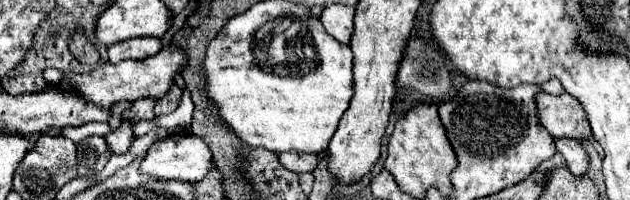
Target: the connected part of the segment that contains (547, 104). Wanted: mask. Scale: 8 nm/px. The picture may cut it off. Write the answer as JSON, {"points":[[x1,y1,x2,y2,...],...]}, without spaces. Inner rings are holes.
{"points":[[540,93,536,101,538,101,538,113,542,119,542,125,548,129,552,137,556,139,570,137,598,147,598,143,592,137,590,123,586,119,586,111,572,95]]}

